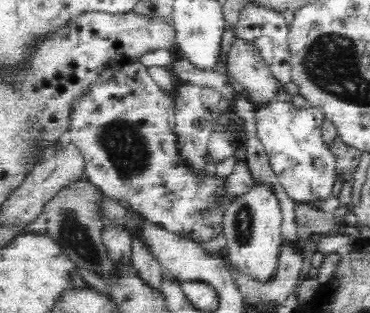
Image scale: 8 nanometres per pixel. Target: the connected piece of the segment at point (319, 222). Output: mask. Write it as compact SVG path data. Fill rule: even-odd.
M297 204L294 206L295 241L299 244L311 241L315 237L335 236L339 229L347 227L345 218L335 217L333 211L325 211L314 204Z

